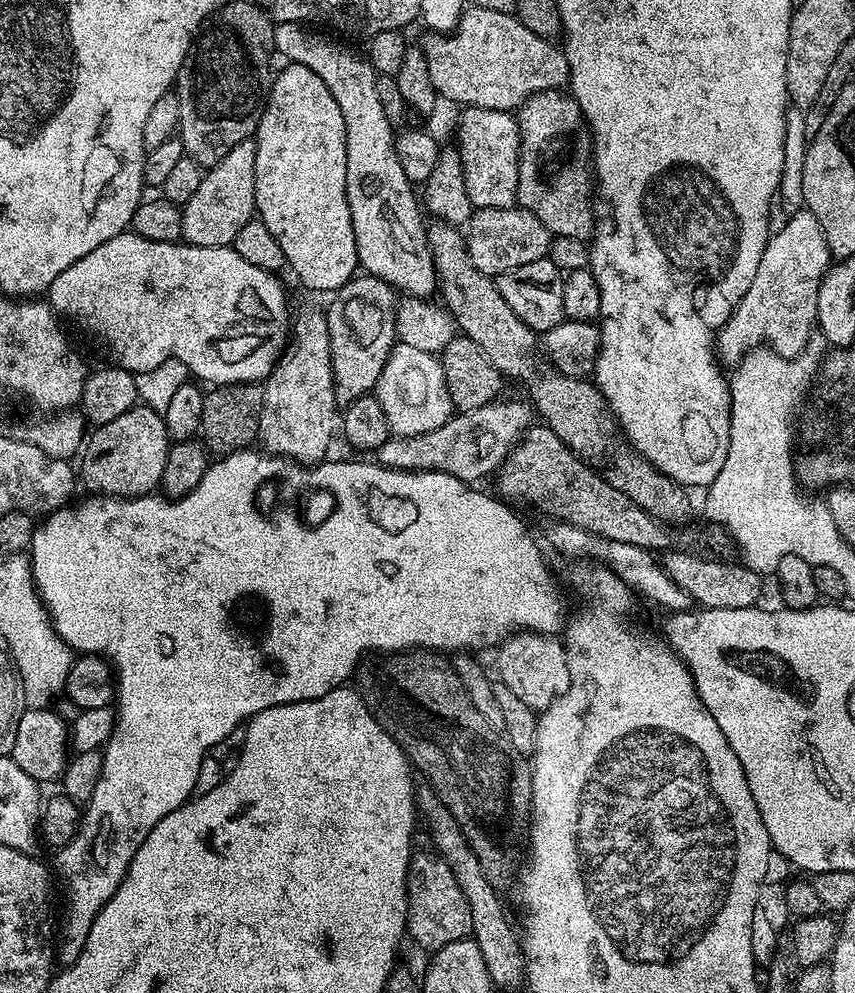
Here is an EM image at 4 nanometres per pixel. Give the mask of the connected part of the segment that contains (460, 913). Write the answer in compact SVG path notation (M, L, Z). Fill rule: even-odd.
M417 851L408 863L408 927L407 935L420 948L435 950L442 946L450 946L450 942L467 940L472 935L470 922L470 906L466 902L466 894L462 894L462 886L458 886L458 878L450 870L450 866L439 855L431 851Z

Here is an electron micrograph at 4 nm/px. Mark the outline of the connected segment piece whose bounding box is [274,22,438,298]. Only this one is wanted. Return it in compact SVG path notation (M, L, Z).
M279 22L274 42L276 52L284 55L285 61L314 70L326 82L326 90L334 94L338 110L342 110L342 122L346 122L346 198L354 222L359 267L401 293L431 297L431 292L437 291L438 281L432 252L428 249L426 220L417 189L402 171L402 162L398 162L394 125L386 118L382 102L378 102L378 73L363 55L355 56L350 49L320 32L323 31L303 22Z

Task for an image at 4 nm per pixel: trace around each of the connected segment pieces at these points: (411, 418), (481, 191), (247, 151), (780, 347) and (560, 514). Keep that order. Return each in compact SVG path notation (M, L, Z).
M397 343L382 370L374 389L376 401L382 406L392 436L417 436L438 430L452 419L454 409L439 359L426 350Z
M464 108L456 124L455 147L460 150L466 178L466 194L470 194L473 209L488 207L515 208L518 201L518 162L520 161L520 122L512 112Z
M255 139L234 146L215 166L205 171L198 191L182 205L182 237L194 246L226 248L232 245L238 230L257 215L254 190Z
M801 208L791 213L788 222L776 233L769 237L766 250L759 259L758 271L743 298L736 304L731 318L717 331L714 346L721 361L729 366L738 364L750 349L766 345L782 357L795 359L808 344L808 340L816 328L818 287L828 271L832 255L825 234L818 223L818 218L809 210Z
M543 422L529 428L526 435L512 447L512 453L500 465L495 480L500 487L499 495L505 501L513 505L529 504L530 507L537 508L542 515L549 516L549 521L564 520L568 524L610 538L614 542L630 542L630 546L642 546L649 550L668 550L675 545L672 544L676 540L675 534L672 533L675 532L673 525L656 520L642 506L631 501L622 490L615 489L595 468L591 468L579 456L575 456L564 445L562 438L558 438L558 434L554 434L554 430L550 430Z

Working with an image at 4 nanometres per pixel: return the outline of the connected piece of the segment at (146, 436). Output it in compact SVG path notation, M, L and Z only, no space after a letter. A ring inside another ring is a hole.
M133 406L118 414L114 422L99 425L93 432L96 433L91 433L82 452L84 465L78 468L83 487L85 484L89 493L125 498L147 496L155 484L157 487L163 481L170 437L161 413L147 406Z

